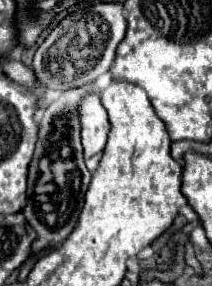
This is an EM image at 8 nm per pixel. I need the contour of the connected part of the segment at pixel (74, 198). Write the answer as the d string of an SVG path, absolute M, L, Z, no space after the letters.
M94 82L62 92L60 98L56 98L40 118L38 142L28 168L28 190L26 190L28 198L22 210L26 222L38 234L32 244L32 254L40 252L46 246L58 246L76 226L78 214L82 210L84 194L92 174L86 168L82 156L82 144L80 144L82 126L80 126L78 106L88 94L100 94Z

